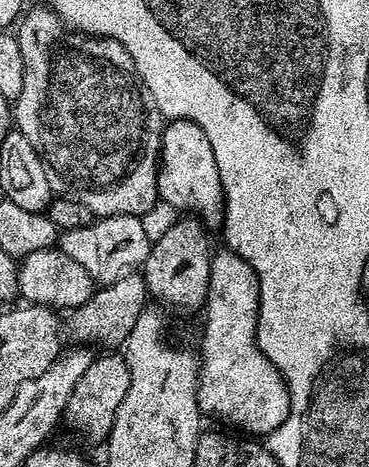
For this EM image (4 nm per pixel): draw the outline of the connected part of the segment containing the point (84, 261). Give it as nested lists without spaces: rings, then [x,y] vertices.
[[[118,214],[112,218],[99,218],[85,228],[64,230],[61,234],[61,249],[85,272],[89,272],[96,284],[108,284],[134,274],[149,256],[152,241],[142,228],[141,217],[134,214]]]

